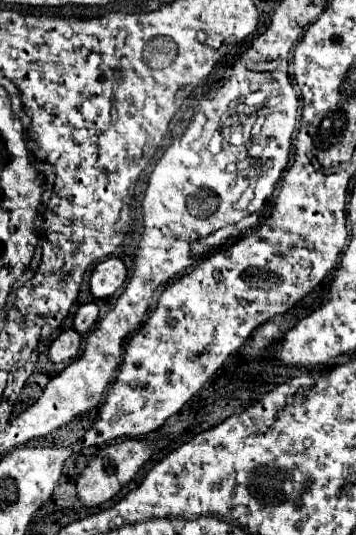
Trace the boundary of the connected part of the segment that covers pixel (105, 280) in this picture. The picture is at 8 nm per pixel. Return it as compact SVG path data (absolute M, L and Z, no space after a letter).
M109 257L95 265L91 279L89 279L89 291L95 299L105 299L113 295L127 279L125 263L117 257Z

